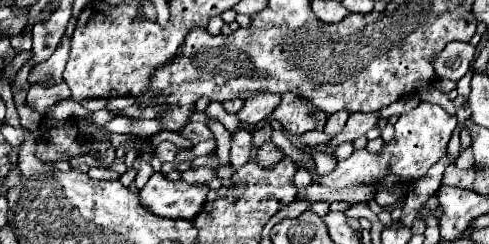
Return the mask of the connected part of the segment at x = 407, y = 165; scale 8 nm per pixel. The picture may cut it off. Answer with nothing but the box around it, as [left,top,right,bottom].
[317,101,457,189]

